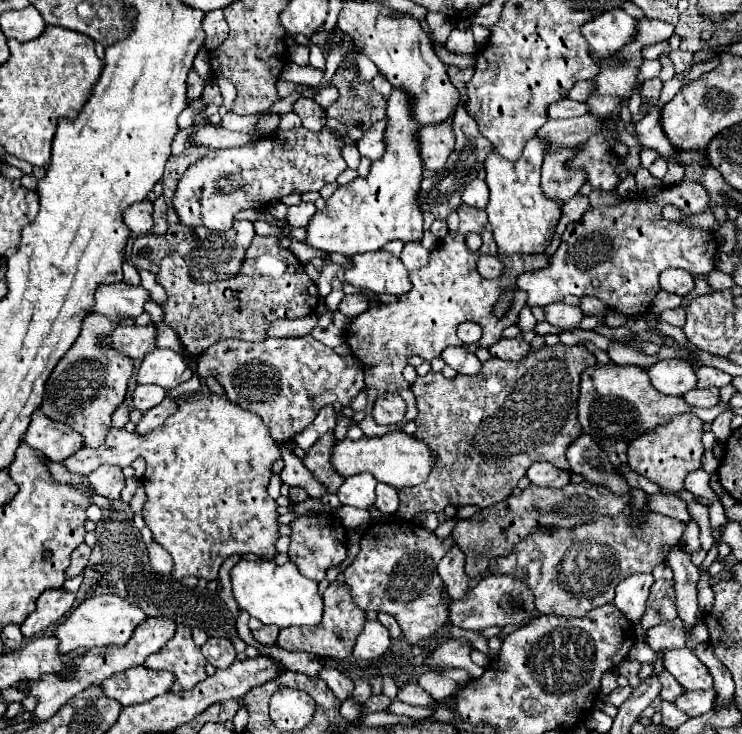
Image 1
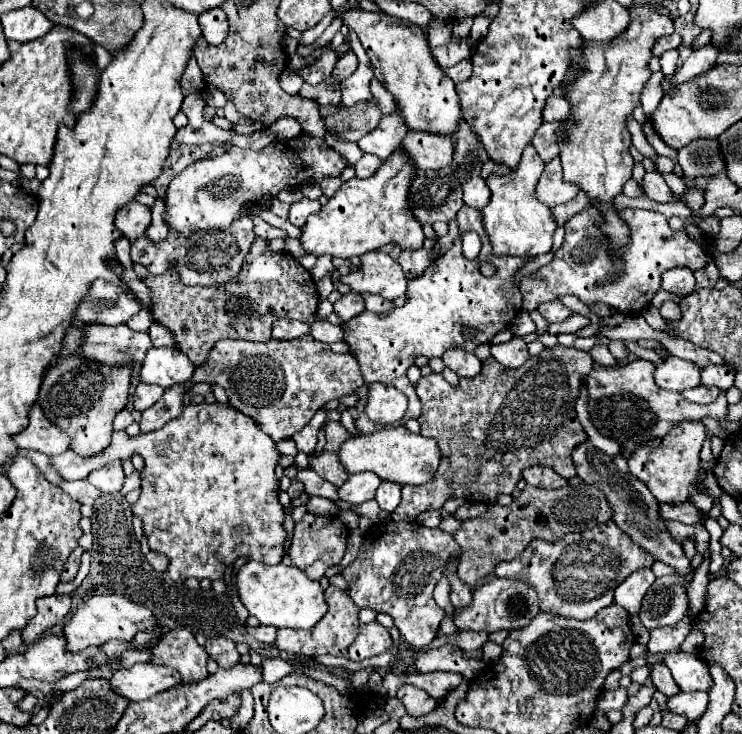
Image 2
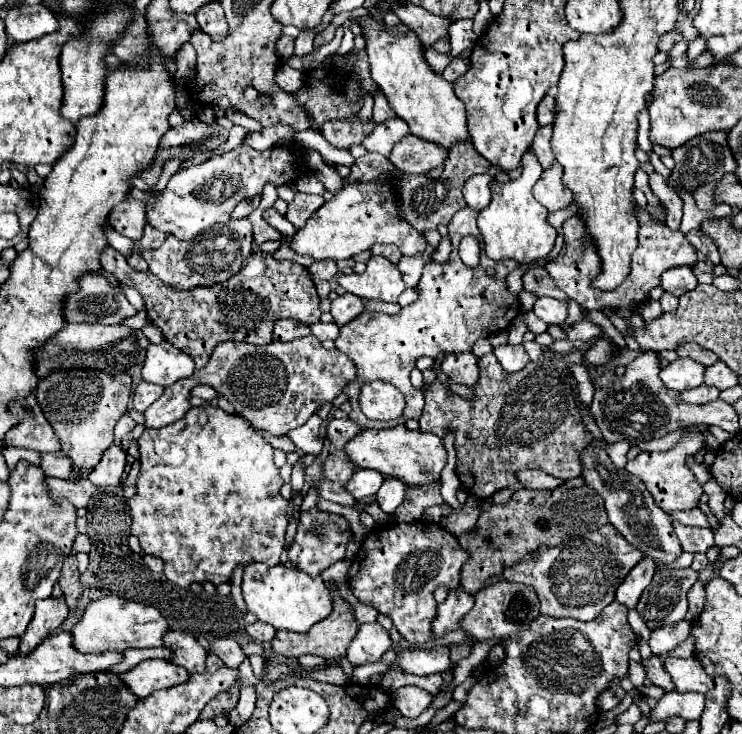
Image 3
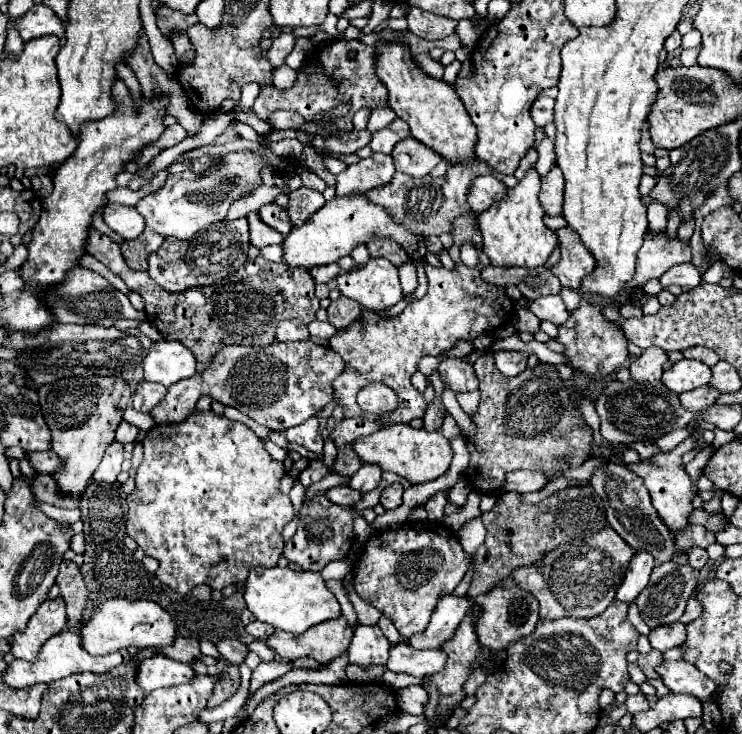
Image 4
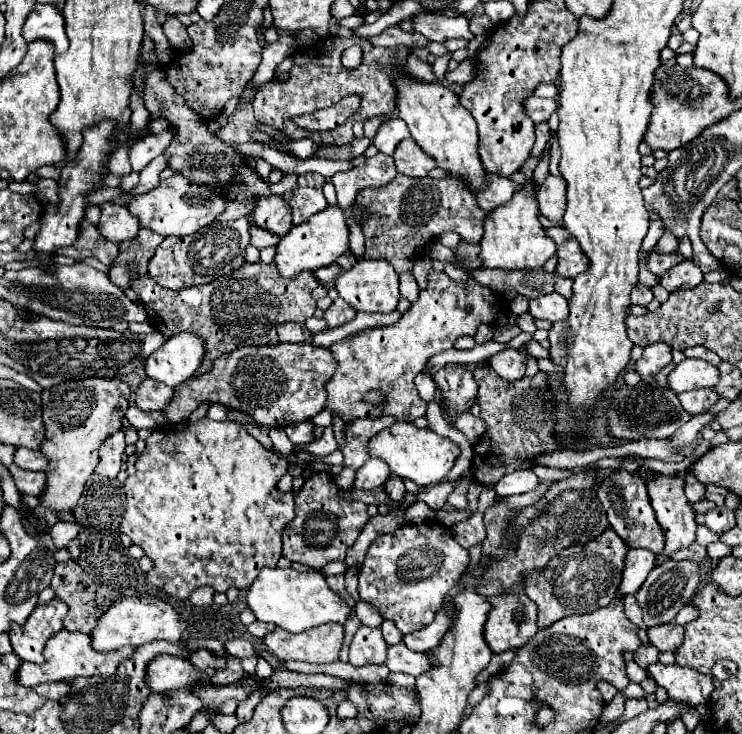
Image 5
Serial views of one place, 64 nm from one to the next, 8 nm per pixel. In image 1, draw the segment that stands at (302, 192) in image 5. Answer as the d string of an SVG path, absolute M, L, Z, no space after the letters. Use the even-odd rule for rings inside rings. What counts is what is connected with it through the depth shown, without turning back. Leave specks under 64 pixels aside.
M300 202L298 206L290 206L288 208L288 214L286 214L286 220L290 226L294 228L306 228L308 220L312 218L312 214L316 212L316 206L312 202Z

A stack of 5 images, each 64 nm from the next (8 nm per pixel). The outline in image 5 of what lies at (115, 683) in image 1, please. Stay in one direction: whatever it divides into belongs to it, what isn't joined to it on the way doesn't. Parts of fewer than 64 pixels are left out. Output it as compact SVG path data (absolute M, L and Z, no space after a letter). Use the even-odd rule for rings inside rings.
M160 654L148 664L146 682L152 692L168 692L176 688L188 688L202 680L202 672L190 664L190 660L170 654Z

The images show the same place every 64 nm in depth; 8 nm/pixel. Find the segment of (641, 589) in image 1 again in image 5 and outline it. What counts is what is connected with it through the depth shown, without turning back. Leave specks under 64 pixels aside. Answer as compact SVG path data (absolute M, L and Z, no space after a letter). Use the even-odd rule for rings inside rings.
M630 548L624 558L624 574L620 584L620 594L636 594L642 582L646 580L648 572L654 568L654 552L644 548Z

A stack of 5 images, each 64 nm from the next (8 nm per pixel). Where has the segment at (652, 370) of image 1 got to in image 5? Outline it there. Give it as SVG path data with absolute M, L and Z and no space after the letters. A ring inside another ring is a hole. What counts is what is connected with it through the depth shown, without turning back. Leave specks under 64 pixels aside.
M686 358L680 364L676 364L676 368L670 372L668 384L676 394L680 394L698 388L714 388L718 378L720 372L710 362L700 358Z

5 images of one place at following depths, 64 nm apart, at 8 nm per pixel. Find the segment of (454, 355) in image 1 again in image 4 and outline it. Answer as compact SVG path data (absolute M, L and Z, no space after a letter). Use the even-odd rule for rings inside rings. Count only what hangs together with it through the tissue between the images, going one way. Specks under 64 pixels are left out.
M446 358L440 364L438 372L440 372L444 386L454 390L454 394L478 390L478 380L476 380L474 368L466 362L462 362L460 358Z

